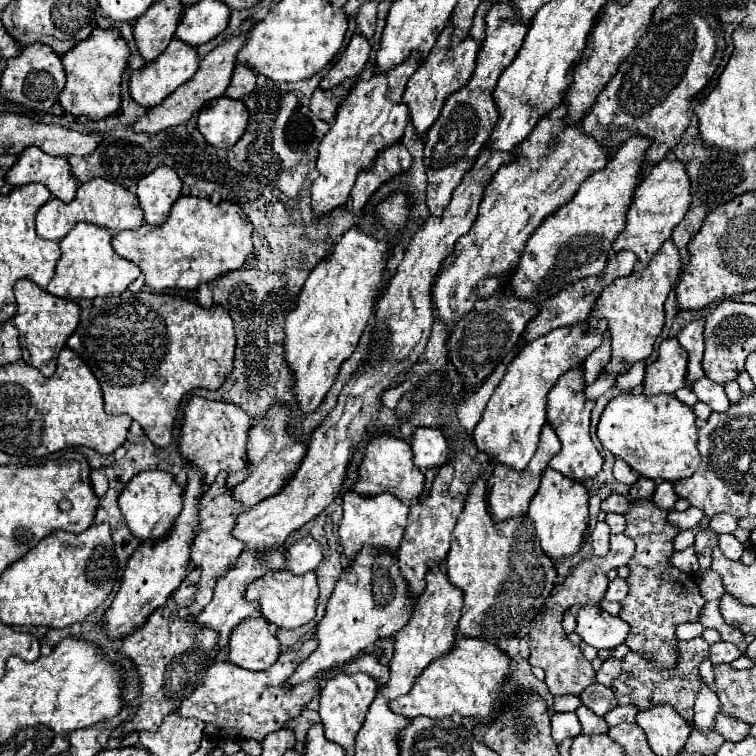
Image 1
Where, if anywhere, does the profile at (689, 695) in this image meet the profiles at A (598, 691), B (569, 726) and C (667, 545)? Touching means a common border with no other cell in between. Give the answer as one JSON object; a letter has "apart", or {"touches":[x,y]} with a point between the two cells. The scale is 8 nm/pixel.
{"A":{"touches":[615,696]},"B":"apart","C":{"touches":[657,666]}}

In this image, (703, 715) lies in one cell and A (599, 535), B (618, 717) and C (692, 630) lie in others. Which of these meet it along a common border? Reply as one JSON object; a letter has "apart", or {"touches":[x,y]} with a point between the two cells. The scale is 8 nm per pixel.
{"A":"apart","B":"apart","C":"apart"}

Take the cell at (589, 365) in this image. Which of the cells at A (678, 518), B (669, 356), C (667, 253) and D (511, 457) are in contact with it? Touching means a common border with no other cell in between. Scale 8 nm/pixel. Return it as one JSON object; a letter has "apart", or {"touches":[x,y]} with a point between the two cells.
{"A":"apart","B":"apart","C":{"touches":[611,350]},"D":{"touches":[597,346]}}

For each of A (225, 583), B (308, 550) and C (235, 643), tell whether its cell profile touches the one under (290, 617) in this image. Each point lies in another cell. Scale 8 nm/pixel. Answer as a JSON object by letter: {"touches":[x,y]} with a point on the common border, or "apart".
{"A":{"touches":[253,581]},"B":{"touches":[297,575]},"C":{"touches":[267,621]}}

